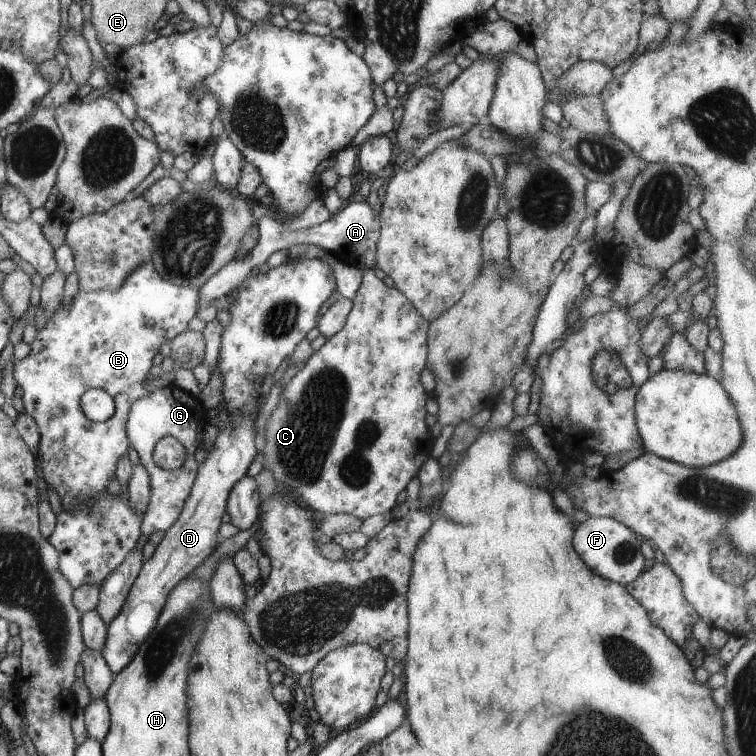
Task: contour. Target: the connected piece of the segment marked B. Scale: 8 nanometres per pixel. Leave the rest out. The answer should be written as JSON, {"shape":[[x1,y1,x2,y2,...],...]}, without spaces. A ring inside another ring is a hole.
{"shape":[[143,262,139,264,133,272,129,272,129,276,123,280,123,284,113,292,113,290,96,290,91,292,81,292,77,289,75,296,73,296,73,302,65,308,63,304,59,303,57,310,50,314,45,321,45,326,41,330,37,331,37,335,30,345,30,352,21,358,20,360,13,361,13,380,15,384,21,388,21,400,24,408,24,412,31,416,37,425,37,432,39,434,39,440,37,444,36,458,35,462,37,476,43,478,47,489,53,490,61,500,62,508,65,508,67,512,71,512,79,502,83,502,85,498,89,496,97,496,99,492,105,492,105,487,113,478,115,472,115,466,117,466,117,460,123,455,127,455,127,450,129,448,129,443,127,442,127,436,125,435,125,420,127,418,127,412,129,412,129,406,139,400,143,396,147,396,150,392,145,388,145,380,150,378,149,368,151,368,151,359,162,342,169,342,174,336,177,336,180,332,186,330,187,322,193,318,195,315,195,310,197,310,197,300,199,300,198,290,193,290,193,288,180,287,166,280,163,280,159,274,153,270,152,262],[89,389,99,389,103,392,107,392,111,398,113,398,114,410,113,414,101,422,93,422,89,420,80,407,80,396]]}

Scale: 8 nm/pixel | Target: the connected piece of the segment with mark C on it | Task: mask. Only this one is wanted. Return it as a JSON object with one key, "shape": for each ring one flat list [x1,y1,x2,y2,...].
{"shape":[[374,268,363,272,343,328,326,338,324,344,317,351,312,351,305,364,290,379,291,382,285,385,283,395,278,399,275,408,265,422,265,430,263,430,265,444,259,450,259,454,262,456,262,468,271,472,278,491,291,495,300,505,313,510,317,517,330,514,351,514,355,518,365,520,371,515,390,512,396,505,397,494,405,489,409,480,418,472,423,461,430,456,434,439,434,435,423,420,426,413,427,392,419,384,419,372,423,370,427,356,426,334,428,326,427,320,415,312,415,308,411,306,411,302,407,302,407,298,403,298,403,294,395,288,383,285,381,279,375,276]]}

